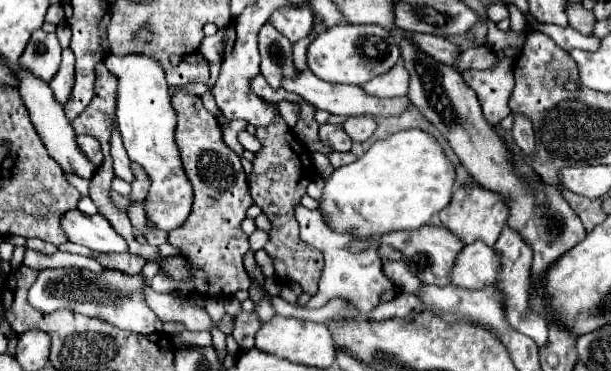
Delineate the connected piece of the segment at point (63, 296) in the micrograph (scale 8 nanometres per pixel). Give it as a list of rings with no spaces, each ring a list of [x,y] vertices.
[[[45,268],[39,272],[37,280],[28,292],[29,304],[39,312],[53,312],[59,308],[65,310],[73,310],[79,312],[83,316],[91,316],[91,318],[99,318],[105,320],[121,330],[131,330],[137,334],[153,334],[153,332],[161,332],[163,330],[163,322],[157,320],[157,316],[153,316],[153,312],[149,312],[149,308],[145,308],[141,294],[137,292],[137,288],[145,282],[145,278],[141,274],[129,276],[123,272],[113,272],[107,270],[105,274],[97,276],[91,274],[89,280],[89,272],[87,270],[79,270],[79,268]]]

